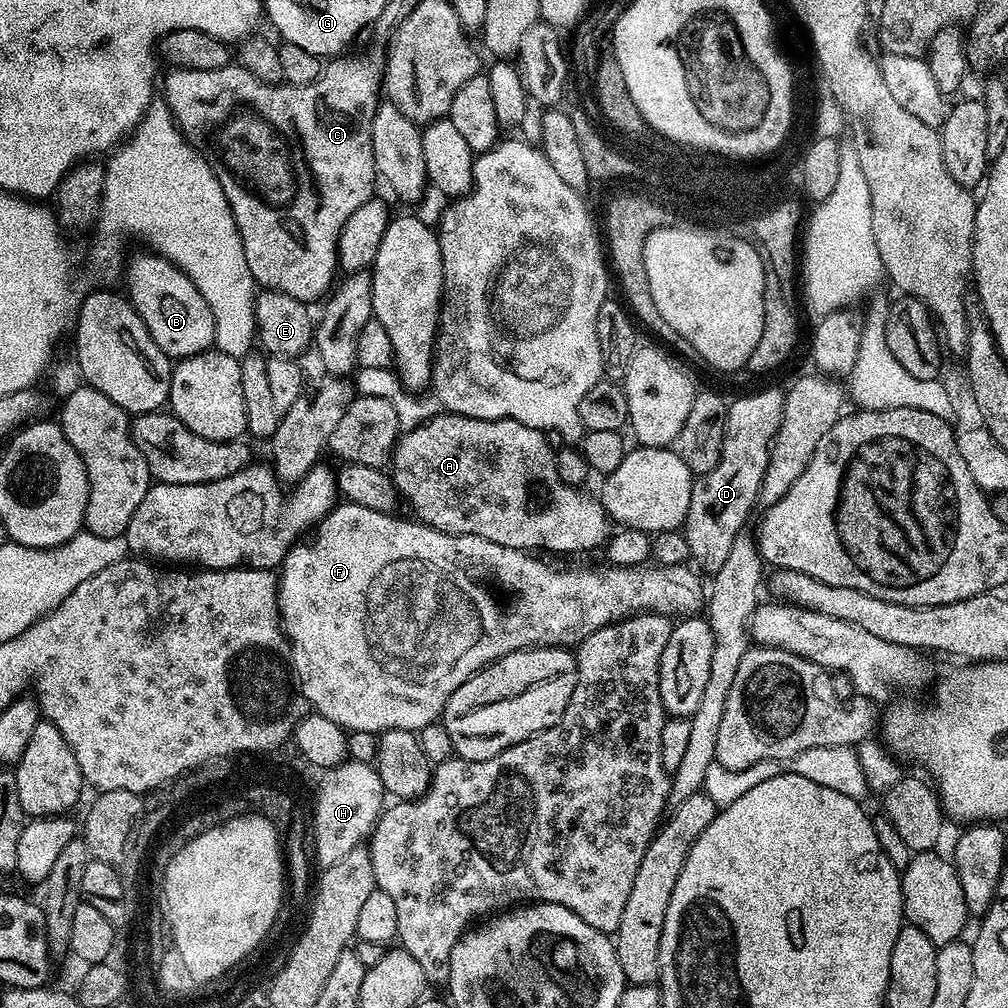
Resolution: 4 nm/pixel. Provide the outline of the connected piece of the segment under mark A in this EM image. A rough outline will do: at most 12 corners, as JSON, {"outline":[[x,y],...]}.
{"outline":[[433,416],[401,435],[422,524],[588,552],[610,521],[544,432]]}

